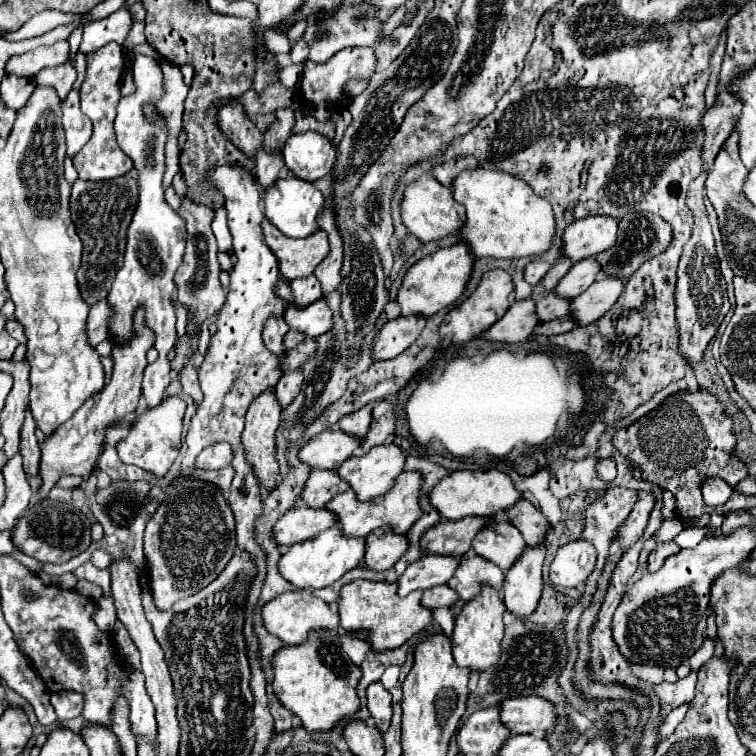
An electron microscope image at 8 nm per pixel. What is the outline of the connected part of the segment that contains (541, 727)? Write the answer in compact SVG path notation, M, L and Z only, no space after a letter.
M538 694L504 700L500 718L514 734L546 734L558 724L554 704L546 698L538 698Z

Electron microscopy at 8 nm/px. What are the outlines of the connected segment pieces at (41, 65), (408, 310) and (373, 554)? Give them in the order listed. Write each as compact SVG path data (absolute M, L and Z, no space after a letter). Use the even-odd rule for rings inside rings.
M56 42L52 46L38 46L30 52L16 54L6 64L6 74L22 76L22 78L36 78L36 74L50 66L60 66L68 60L70 48L68 42Z
M456 244L450 248L440 248L438 252L422 258L416 262L404 276L400 292L398 292L398 304L400 304L400 314L410 316L410 314L424 314L432 316L438 310L450 306L456 302L464 290L466 284L472 276L474 270L474 254L470 254L470 248L466 244Z
M374 530L366 536L366 566L372 570L388 570L406 554L406 534L394 534L392 530Z

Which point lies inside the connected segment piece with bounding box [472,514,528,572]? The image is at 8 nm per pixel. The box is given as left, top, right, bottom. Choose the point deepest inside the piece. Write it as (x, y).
(500, 543)

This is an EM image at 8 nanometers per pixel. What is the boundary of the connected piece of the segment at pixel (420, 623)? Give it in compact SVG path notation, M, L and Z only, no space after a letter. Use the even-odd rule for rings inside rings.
M354 580L346 584L340 592L340 626L344 630L370 630L368 642L374 650L392 650L402 646L414 634L432 626L432 610L422 606L422 592L416 590L408 596L398 596L398 584L374 582L374 580Z

